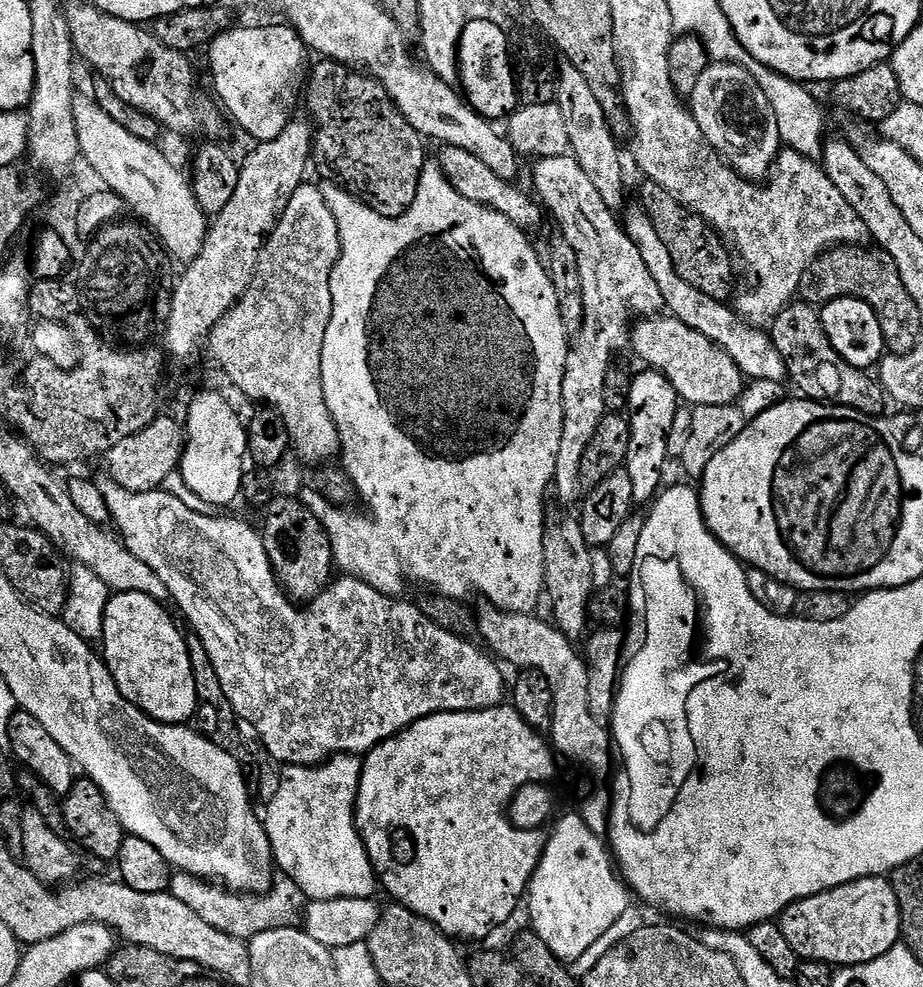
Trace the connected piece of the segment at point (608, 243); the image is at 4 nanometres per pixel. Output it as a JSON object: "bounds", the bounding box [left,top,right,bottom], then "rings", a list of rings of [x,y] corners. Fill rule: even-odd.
{"bounds":[532,154,664,504],"rings":[[[569,154],[567,156],[559,156],[558,158],[546,158],[545,160],[536,160],[534,166],[536,166],[536,169],[532,172],[532,180],[534,183],[536,183],[536,192],[535,195],[539,197],[539,199],[542,201],[543,207],[547,209],[547,211],[550,213],[552,211],[552,216],[554,219],[557,220],[558,223],[560,223],[559,231],[564,235],[568,241],[570,242],[570,246],[574,246],[574,254],[578,254],[578,270],[582,274],[582,302],[584,303],[584,321],[582,322],[582,326],[580,327],[580,331],[575,333],[574,339],[571,341],[569,350],[568,350],[568,357],[566,358],[566,366],[564,367],[564,377],[562,378],[562,414],[564,417],[562,418],[562,443],[558,446],[558,462],[554,466],[554,474],[552,475],[552,479],[554,481],[554,496],[556,492],[556,496],[558,499],[561,500],[564,504],[572,504],[581,499],[582,493],[585,491],[586,485],[583,480],[583,478],[580,477],[582,474],[582,458],[586,458],[586,446],[590,446],[590,438],[594,438],[594,430],[598,430],[598,422],[602,422],[602,418],[606,414],[606,409],[601,401],[600,395],[602,394],[602,382],[606,378],[606,374],[608,373],[608,369],[613,367],[614,360],[612,360],[612,355],[615,354],[616,351],[619,350],[619,348],[625,348],[627,349],[630,344],[630,323],[628,324],[628,311],[632,311],[634,315],[636,315],[636,318],[647,318],[649,316],[657,315],[661,311],[661,309],[664,308],[664,299],[662,298],[662,290],[658,290],[658,282],[654,282],[654,278],[650,278],[650,270],[646,270],[646,262],[642,262],[642,254],[638,254],[638,246],[634,246],[634,242],[631,240],[631,238],[628,237],[627,232],[625,231],[623,223],[618,219],[617,213],[613,211],[613,209],[610,209],[606,206],[606,202],[602,202],[602,194],[598,194],[598,190],[594,190],[594,182],[590,182],[590,178],[586,178],[586,170],[582,170],[582,166],[578,161],[576,160],[576,157]]]}

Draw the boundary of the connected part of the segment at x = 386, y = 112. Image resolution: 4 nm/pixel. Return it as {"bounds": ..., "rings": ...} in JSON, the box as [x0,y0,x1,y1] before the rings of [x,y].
{"bounds":[306,59,426,216],"rings":[[[321,59],[319,63],[306,80],[307,115],[314,121],[315,171],[317,168],[325,181],[343,188],[367,208],[392,216],[416,197],[426,163],[425,137],[406,122],[390,94],[373,76],[336,60]]]}

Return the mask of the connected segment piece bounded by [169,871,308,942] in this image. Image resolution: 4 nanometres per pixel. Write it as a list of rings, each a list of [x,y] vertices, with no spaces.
[[[188,872],[173,873],[169,892],[194,910],[210,926],[220,929],[230,937],[249,942],[262,932],[284,927],[294,928],[303,921],[303,913],[308,904],[307,896],[296,881],[280,874],[277,875],[266,893],[237,893],[221,885],[207,882]]]

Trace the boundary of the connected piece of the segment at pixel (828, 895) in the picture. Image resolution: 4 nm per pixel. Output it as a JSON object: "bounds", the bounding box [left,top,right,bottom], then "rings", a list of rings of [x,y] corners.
{"bounds":[778,876,902,966],"rings":[[[867,876],[826,890],[822,894],[796,900],[785,912],[780,913],[778,923],[782,934],[786,934],[786,939],[790,941],[790,946],[794,946],[801,961],[821,960],[833,966],[874,962],[874,958],[882,958],[886,950],[890,950],[902,940],[898,898],[892,889],[891,879],[884,876]]]}

